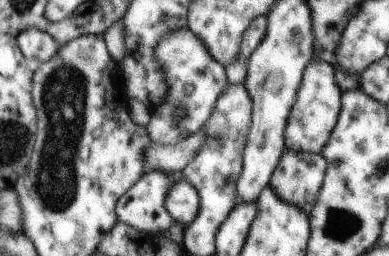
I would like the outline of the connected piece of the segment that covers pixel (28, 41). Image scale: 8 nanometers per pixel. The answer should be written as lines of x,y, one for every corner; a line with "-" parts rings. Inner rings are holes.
35,26
26,28
17,36
17,45
26,59
33,58
40,63
50,60
60,47
50,34

